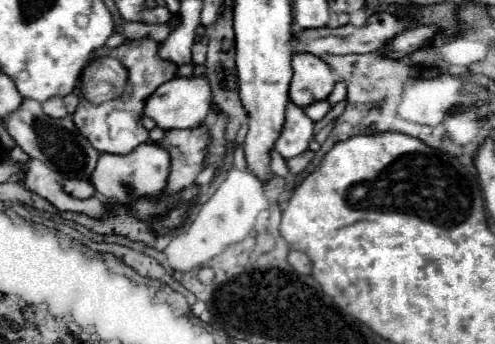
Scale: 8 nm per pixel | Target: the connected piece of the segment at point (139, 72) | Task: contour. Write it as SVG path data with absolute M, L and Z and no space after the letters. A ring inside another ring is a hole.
M139 38L139 40L129 40L127 44L121 44L117 48L97 48L91 54L89 62L95 62L99 58L117 58L127 70L129 70L129 78L127 84L123 88L123 92L109 100L103 102L99 106L93 106L89 100L85 100L79 94L79 106L73 112L73 122L77 126L77 130L99 150L99 152L109 152L109 154L129 154L133 152L139 144L149 142L149 130L140 122L143 117L143 109L145 100L165 82L173 80L177 76L177 64L159 58L159 42L155 42L153 38Z

